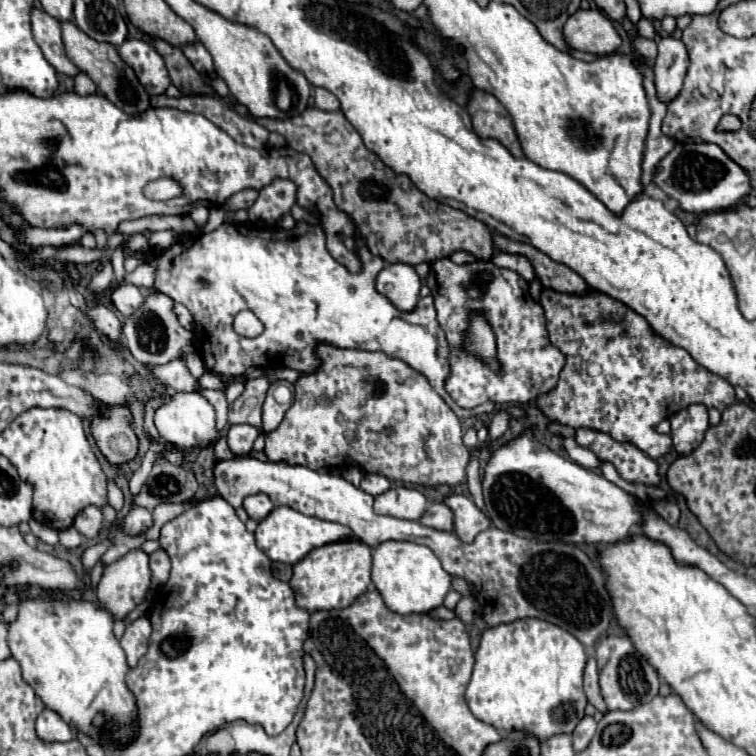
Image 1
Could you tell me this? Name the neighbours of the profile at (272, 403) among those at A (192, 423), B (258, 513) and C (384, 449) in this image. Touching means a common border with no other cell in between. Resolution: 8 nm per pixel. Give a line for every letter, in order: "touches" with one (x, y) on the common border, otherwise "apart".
A: apart
B: apart
C: touches (285, 411)

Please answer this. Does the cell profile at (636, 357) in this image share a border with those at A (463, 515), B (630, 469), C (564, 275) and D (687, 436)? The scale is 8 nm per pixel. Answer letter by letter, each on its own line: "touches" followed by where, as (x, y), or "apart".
A: apart
B: touches (618, 440)
C: touches (565, 292)
D: touches (689, 405)

